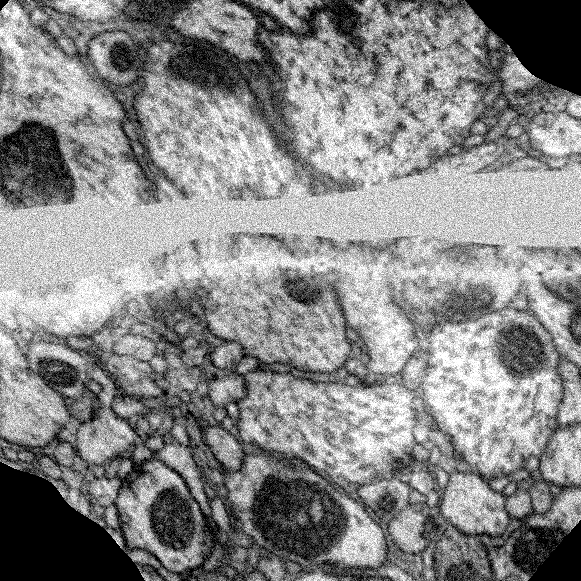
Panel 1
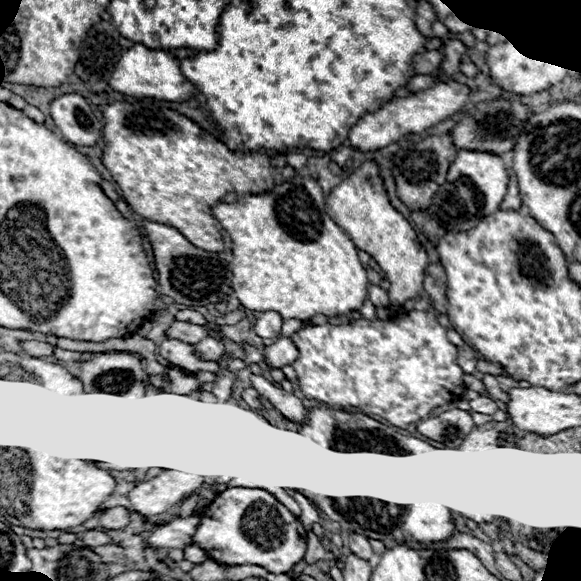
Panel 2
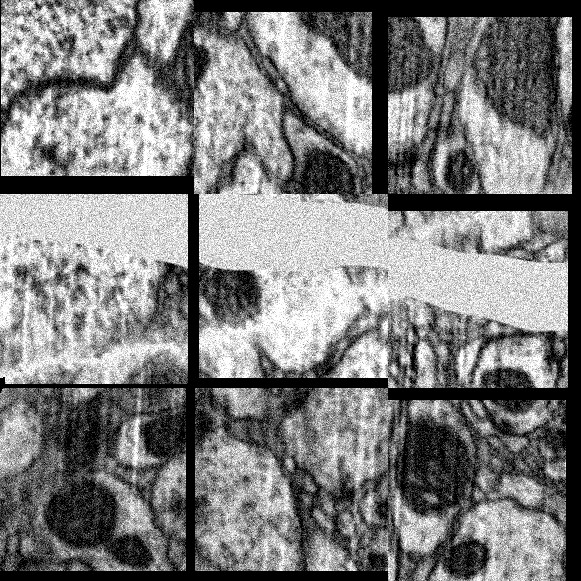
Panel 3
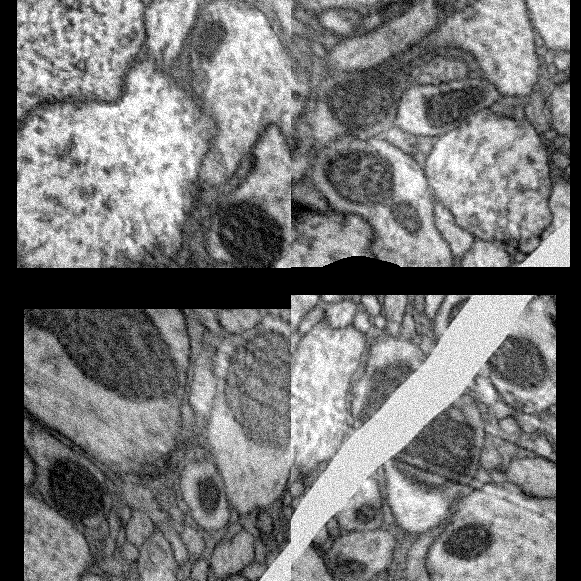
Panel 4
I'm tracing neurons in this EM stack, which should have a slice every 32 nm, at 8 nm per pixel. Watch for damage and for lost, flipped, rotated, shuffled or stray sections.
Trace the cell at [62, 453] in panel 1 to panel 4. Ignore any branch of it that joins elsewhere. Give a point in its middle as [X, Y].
[263, 521]

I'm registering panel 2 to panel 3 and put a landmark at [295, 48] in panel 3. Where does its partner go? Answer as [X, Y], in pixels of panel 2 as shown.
[76, 203]

